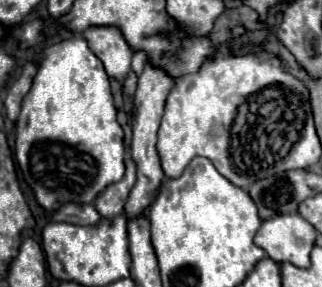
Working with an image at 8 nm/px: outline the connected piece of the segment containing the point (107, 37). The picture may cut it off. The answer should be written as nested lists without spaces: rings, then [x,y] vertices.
[[[94,26],[84,32],[84,38],[90,50],[104,64],[106,74],[118,82],[124,82],[126,74],[130,72],[132,50],[124,42],[124,36],[120,34],[120,30],[110,26]]]

